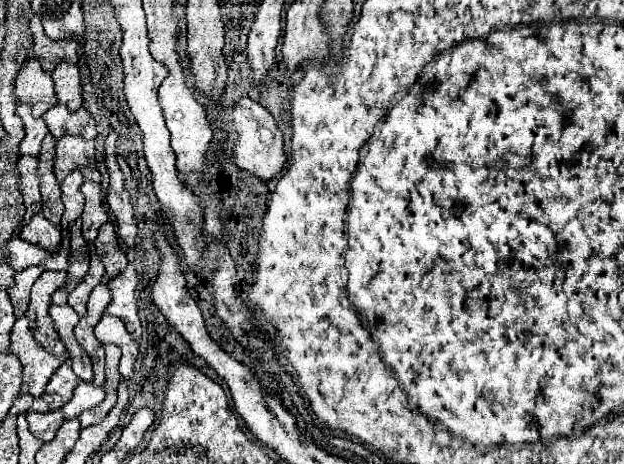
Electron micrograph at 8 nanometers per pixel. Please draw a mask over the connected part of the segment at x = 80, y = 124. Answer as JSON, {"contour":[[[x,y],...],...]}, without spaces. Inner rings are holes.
{"contour":[[[57,103],[55,107],[51,107],[47,113],[43,113],[43,121],[49,127],[49,133],[55,139],[65,137],[67,133],[75,133],[83,139],[95,139],[97,131],[95,131],[95,121],[93,117],[87,113],[87,109],[79,109],[75,113],[67,111],[65,105]]]}

